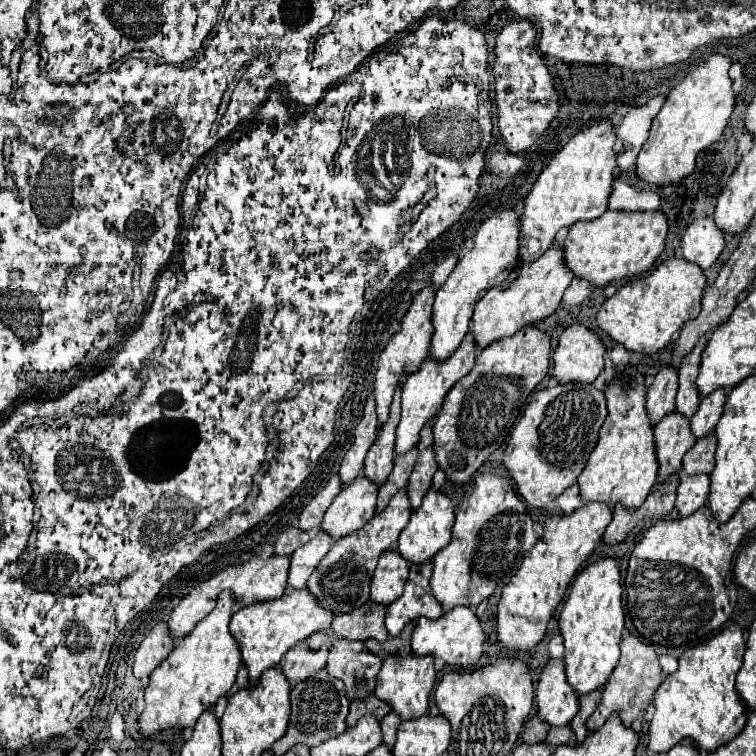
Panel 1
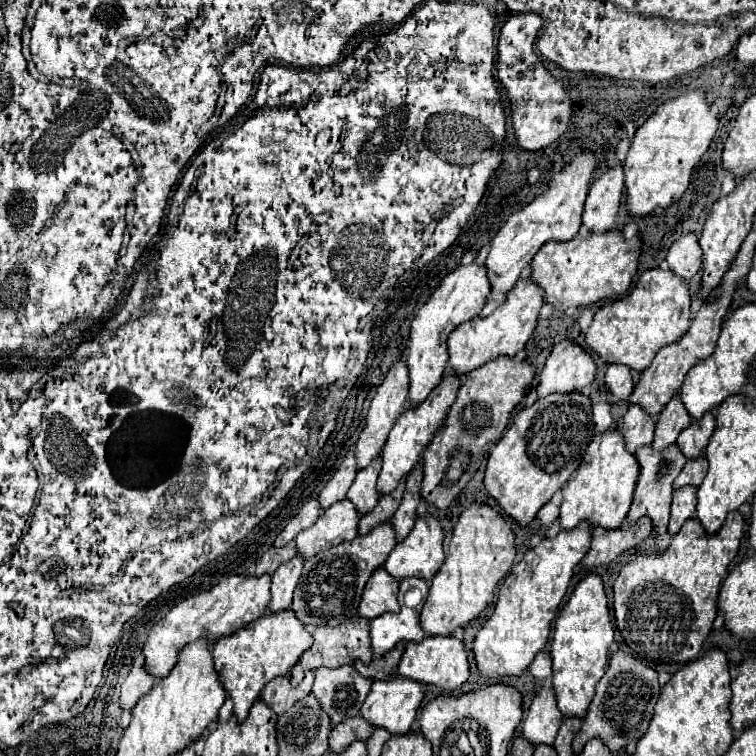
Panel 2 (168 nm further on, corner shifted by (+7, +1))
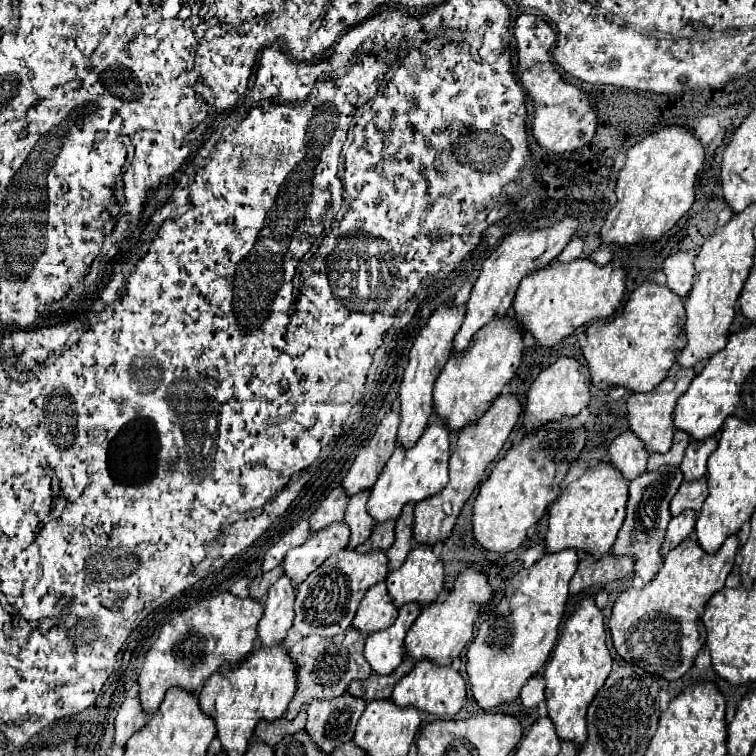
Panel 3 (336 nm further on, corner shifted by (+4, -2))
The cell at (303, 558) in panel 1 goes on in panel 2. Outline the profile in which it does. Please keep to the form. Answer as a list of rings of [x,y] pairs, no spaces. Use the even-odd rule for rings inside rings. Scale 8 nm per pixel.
[[[296,556],[294,560],[282,564],[274,574],[272,574],[272,600],[270,600],[270,610],[288,610],[292,604],[292,592],[298,584],[300,570],[302,570],[304,560]]]

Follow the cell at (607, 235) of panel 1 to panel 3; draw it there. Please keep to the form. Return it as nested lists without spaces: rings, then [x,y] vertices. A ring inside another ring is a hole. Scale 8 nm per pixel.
[[[575,259],[573,263],[551,261],[543,269],[531,271],[519,285],[513,301],[513,313],[525,333],[533,333],[543,347],[557,345],[563,337],[589,321],[607,319],[623,301],[627,269],[611,261],[597,265],[593,259]]]

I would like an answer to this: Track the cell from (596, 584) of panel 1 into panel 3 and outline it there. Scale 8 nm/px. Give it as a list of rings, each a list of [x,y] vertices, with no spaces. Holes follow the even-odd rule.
[[[587,595],[579,609],[569,615],[561,629],[561,637],[557,641],[555,653],[551,653],[551,661],[547,663],[545,677],[545,699],[551,721],[555,723],[559,739],[573,741],[575,745],[585,743],[587,739],[587,707],[593,701],[593,695],[601,689],[605,679],[609,677],[613,667],[613,659],[607,649],[607,633],[605,633],[605,615],[597,607],[595,597]]]

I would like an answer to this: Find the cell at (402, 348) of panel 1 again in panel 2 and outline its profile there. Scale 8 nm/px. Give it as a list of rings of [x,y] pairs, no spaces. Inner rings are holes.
[[[402,356],[402,358],[392,366],[392,370],[386,374],[382,386],[378,388],[378,392],[376,392],[372,404],[370,404],[368,418],[366,418],[366,428],[362,430],[360,440],[356,442],[356,450],[354,450],[356,460],[358,460],[358,470],[360,470],[360,468],[366,468],[366,466],[380,454],[380,450],[382,450],[386,438],[388,438],[390,428],[392,428],[392,426],[396,424],[396,420],[398,420],[398,414],[402,414],[402,412],[406,410],[406,400],[408,400],[408,368],[406,368],[406,364],[404,364],[404,358],[406,358],[406,356]]]

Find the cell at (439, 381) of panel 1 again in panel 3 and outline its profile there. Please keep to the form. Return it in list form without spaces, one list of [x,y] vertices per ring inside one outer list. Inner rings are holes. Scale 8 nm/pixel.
[[[433,415],[431,423],[425,427],[423,435],[417,439],[413,447],[399,447],[393,451],[391,459],[383,467],[377,483],[371,489],[371,497],[367,501],[367,511],[375,521],[387,521],[387,519],[397,519],[403,505],[413,501],[417,503],[419,499],[427,499],[441,491],[449,477],[447,477],[447,461],[449,461],[449,427],[447,423]]]

